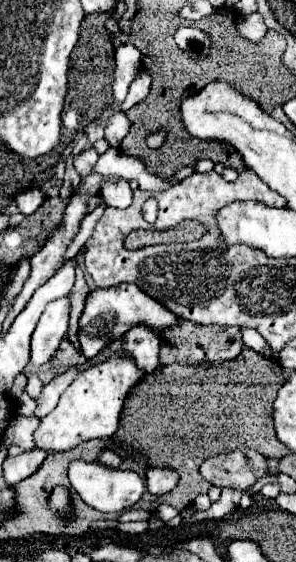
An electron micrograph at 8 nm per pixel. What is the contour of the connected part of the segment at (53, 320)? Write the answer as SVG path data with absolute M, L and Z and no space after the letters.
M68 298L52 300L46 306L46 310L42 312L38 326L32 334L30 364L40 366L40 364L46 364L50 360L50 356L60 346L60 342L68 330L68 316L70 316Z

